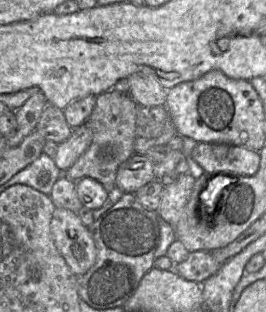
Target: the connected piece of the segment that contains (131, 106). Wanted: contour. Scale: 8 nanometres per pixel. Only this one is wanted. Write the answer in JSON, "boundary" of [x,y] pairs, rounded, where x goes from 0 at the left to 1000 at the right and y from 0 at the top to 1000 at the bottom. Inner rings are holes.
{"boundary":[[[417,285],[368,304],[353,349],[316,394],[346,420],[346,455],[289,516],[237,551],[237,561],[278,580],[316,567],[357,574],[414,625],[436,622],[444,615],[440,545],[466,516],[508,494],[504,452],[519,346],[523,337],[485,298]]]}

